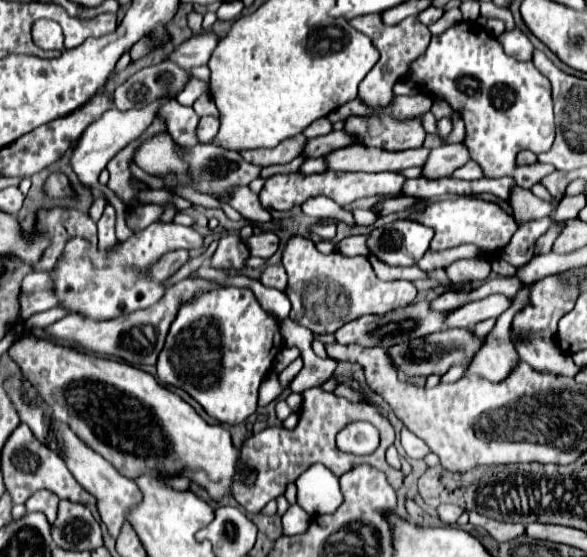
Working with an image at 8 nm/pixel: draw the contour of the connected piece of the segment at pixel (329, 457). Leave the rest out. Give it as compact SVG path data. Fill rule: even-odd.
M313 387L313 389L309 389L309 391L305 391L301 395L303 397L301 416L293 431L287 431L283 426L267 427L261 433L251 435L241 445L241 459L251 469L257 471L257 481L255 481L255 485L251 489L243 489L239 483L235 483L233 497L237 499L237 503L241 503L249 513L261 511L271 499L283 495L287 483L297 481L297 477L315 463L327 465L327 469L331 469L337 477L341 477L345 471L349 471L355 465L369 463L369 465L375 465L377 469L381 469L387 475L393 489L401 489L403 479L405 479L403 471L391 469L387 465L387 461L385 461L385 451L395 441L395 429L387 421L383 421L383 417L377 411L373 411L371 405L353 403L353 401L349 401L345 397L335 397L333 392L323 391L321 387ZM353 421L369 421L379 429L379 433L383 437L383 445L379 445L379 449L375 453L371 453L371 455L353 455L353 453L343 453L337 447L335 435L345 425L349 425Z

